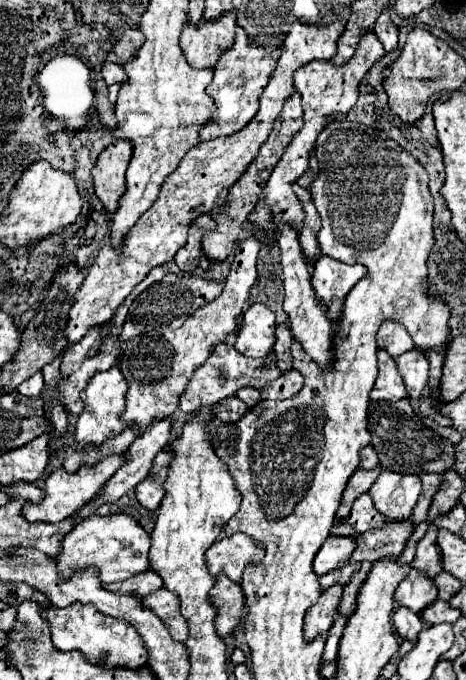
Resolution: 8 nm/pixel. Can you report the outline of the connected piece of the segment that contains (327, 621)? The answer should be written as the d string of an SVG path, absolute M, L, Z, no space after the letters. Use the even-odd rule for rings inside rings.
M334 583L332 587L324 589L320 599L316 601L316 605L312 605L312 609L308 609L308 617L304 623L304 637L310 641L314 639L318 633L326 633L336 617L336 607L340 603L342 597L342 585Z

